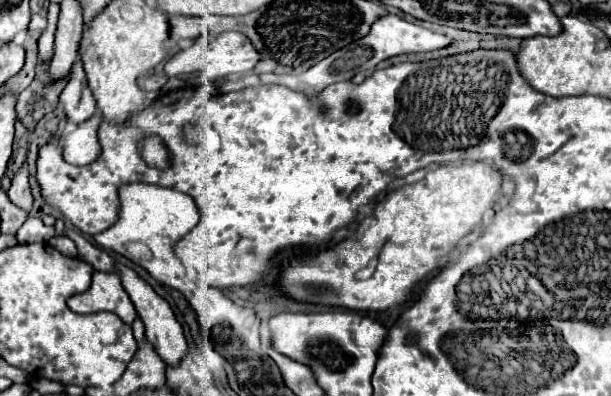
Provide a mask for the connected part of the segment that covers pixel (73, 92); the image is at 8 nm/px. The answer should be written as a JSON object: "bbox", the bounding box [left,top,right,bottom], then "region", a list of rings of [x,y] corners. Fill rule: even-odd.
{"bbox":[59,59,95,123],"region":[[[81,59],[75,61],[69,81],[65,85],[65,89],[59,95],[59,103],[63,103],[65,107],[65,115],[69,123],[83,123],[87,119],[91,119],[95,115],[95,99],[93,93],[87,87],[87,79],[85,79],[85,69]]]}

